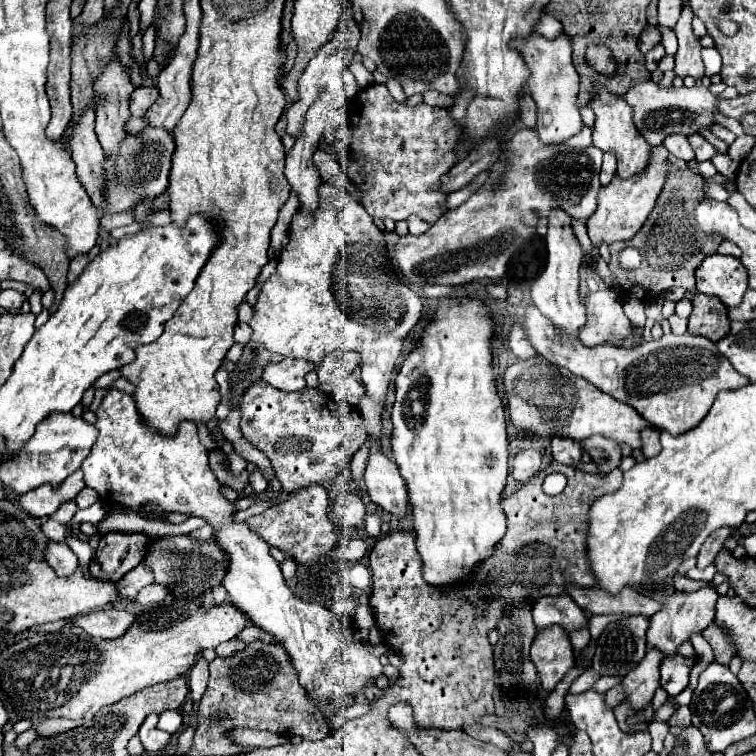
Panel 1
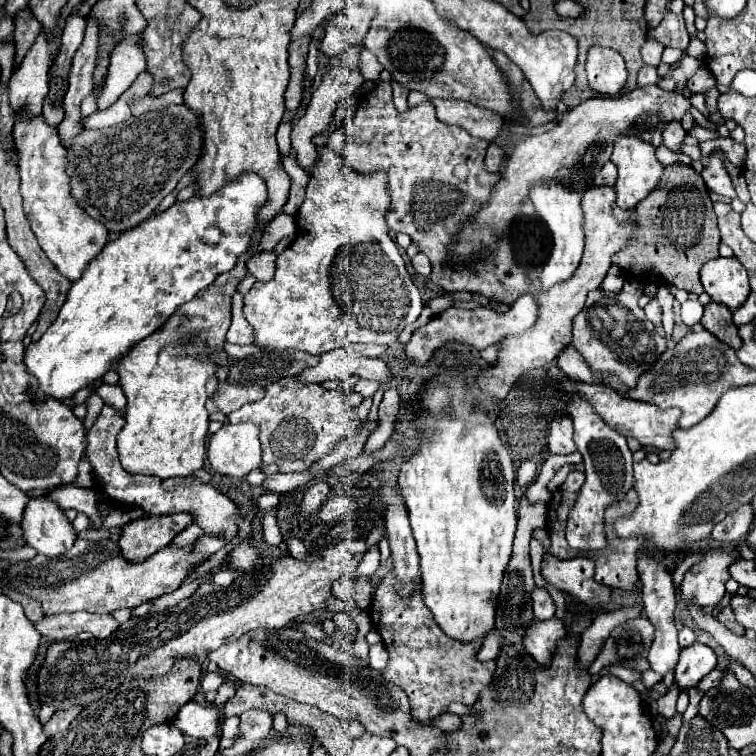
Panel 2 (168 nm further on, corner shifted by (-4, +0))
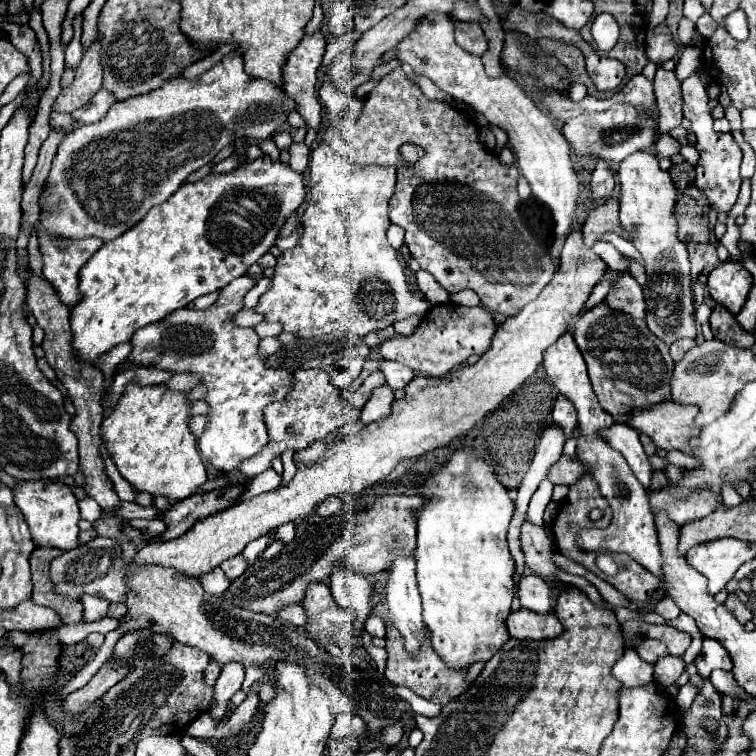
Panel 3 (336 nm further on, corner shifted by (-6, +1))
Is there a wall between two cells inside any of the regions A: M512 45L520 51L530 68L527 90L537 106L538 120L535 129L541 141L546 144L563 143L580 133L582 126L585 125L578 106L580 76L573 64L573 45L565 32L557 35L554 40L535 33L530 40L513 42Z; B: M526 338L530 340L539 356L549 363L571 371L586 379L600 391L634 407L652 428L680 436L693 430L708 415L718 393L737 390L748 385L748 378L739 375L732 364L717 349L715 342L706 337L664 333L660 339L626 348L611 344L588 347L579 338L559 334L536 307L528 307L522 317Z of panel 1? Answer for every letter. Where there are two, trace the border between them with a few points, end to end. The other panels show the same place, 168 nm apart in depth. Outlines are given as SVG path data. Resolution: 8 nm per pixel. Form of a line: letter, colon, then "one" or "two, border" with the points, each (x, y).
A: one
B: one

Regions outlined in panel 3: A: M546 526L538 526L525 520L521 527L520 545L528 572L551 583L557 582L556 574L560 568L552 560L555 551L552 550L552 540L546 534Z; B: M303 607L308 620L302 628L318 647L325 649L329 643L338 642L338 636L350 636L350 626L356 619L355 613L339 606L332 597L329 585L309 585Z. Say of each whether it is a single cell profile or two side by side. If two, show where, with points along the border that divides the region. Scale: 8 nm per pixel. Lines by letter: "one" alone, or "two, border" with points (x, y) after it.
A: one
B: one

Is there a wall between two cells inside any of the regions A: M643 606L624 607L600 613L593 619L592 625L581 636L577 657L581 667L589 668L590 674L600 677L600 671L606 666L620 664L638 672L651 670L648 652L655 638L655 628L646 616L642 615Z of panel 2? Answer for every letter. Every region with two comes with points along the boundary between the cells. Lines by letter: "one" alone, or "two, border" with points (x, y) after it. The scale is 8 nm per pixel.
A: two, border (641, 615), (621, 622), (608, 635), (589, 668)

